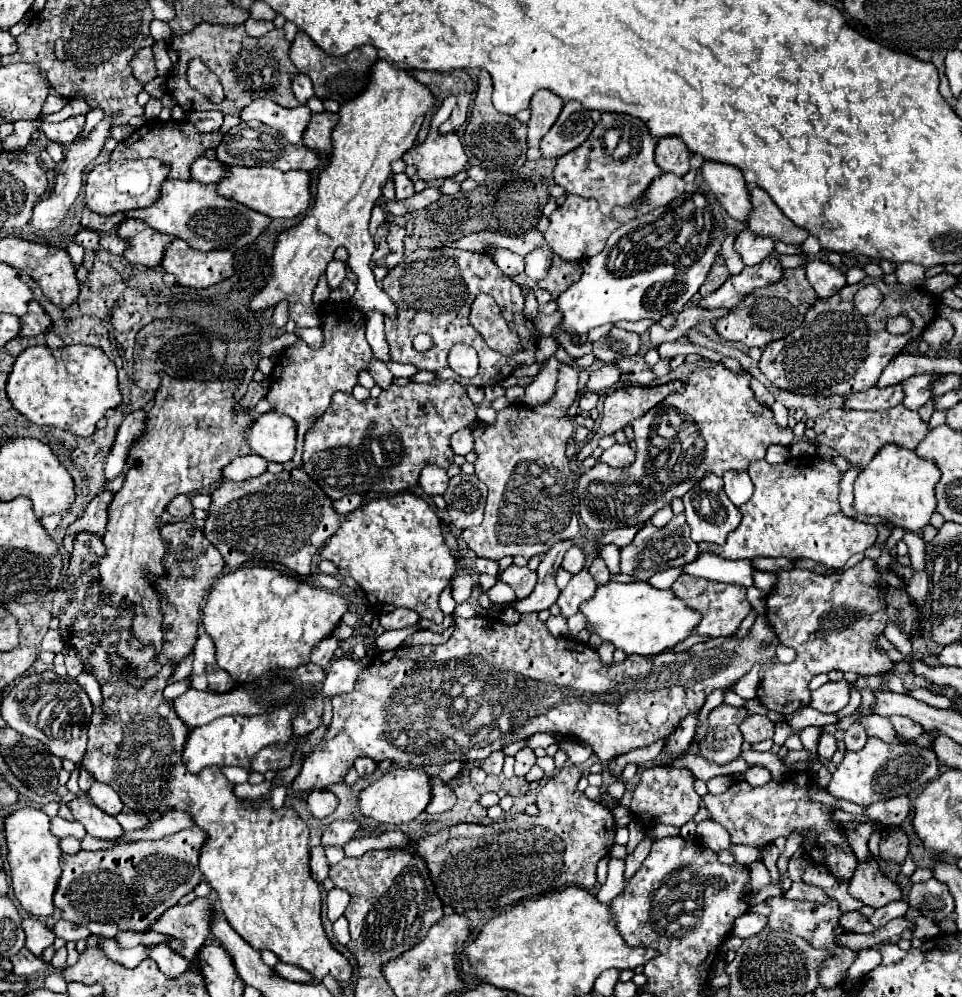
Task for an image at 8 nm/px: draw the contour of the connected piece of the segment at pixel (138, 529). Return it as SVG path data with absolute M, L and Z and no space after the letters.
M231 372L225 380L209 380L209 382L195 382L195 380L181 380L167 374L161 374L161 386L155 392L153 408L147 414L147 428L145 434L131 446L129 460L127 460L127 472L123 488L113 496L113 502L109 506L109 522L107 532L103 536L105 542L105 556L99 560L99 572L101 572L101 594L111 600L111 604L119 604L119 600L125 596L127 604L143 604L145 616L135 616L133 620L133 636L137 636L143 644L155 644L157 652L161 650L161 612L159 612L159 598L155 590L151 588L149 576L161 576L163 574L163 552L165 542L159 536L161 518L159 514L165 510L165 504L177 496L177 494L193 494L213 482L221 480L221 468L231 464L237 456L247 456L251 448L245 444L241 432L253 422L253 416L245 410L239 416L233 416L231 412L239 406L239 402L233 400L233 390L239 386L231 384L229 378L235 372Z

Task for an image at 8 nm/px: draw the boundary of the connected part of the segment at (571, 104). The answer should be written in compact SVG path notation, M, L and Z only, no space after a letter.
M569 100L565 102L557 122L551 126L551 130L541 138L541 156L543 158L559 158L565 152L577 148L583 144L593 130L593 120L589 116L589 110L583 110L581 102Z

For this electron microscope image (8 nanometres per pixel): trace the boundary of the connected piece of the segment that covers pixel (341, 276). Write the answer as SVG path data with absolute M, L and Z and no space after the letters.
M339 260L329 262L329 266L325 270L325 276L327 276L327 286L331 290L337 290L341 286L341 282L345 280L345 264L339 262Z

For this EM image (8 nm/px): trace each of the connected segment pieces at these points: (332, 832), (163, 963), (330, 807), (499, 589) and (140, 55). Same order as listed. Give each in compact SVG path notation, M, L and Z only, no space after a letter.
M335 820L327 826L327 830L321 836L323 846L345 846L357 832L357 824L349 820Z
M151 944L151 946L147 946L147 954L149 954L149 958L153 958L157 962L159 970L163 970L165 976L175 978L175 976L181 976L185 970L195 970L195 972L203 970L203 964L199 958L189 962L181 954L173 952L167 944Z
M313 790L307 796L307 806L313 818L327 818L337 808L337 796L329 790Z
M497 582L497 584L489 590L489 598L491 598L491 602L509 602L509 600L515 598L515 594L513 594L513 590L511 590L507 584Z
M143 48L139 50L131 62L129 62L131 70L133 70L133 78L137 78L141 84L153 80L157 74L153 70L153 54L151 54L151 48Z

